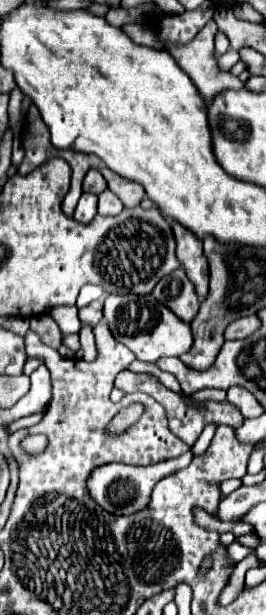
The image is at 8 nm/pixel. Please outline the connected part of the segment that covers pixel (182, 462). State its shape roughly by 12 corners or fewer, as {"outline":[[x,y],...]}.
{"outline":[[192,450],[152,466],[106,464],[88,482],[112,514],[134,514],[166,474],[186,468]]}

